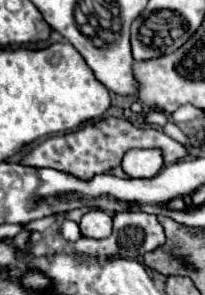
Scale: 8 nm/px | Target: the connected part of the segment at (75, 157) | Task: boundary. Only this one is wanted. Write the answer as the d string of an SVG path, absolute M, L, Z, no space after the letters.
M107 117L107 119L87 123L85 127L79 127L77 131L45 139L37 147L33 147L33 151L29 151L19 163L25 167L35 167L35 169L45 169L45 167L57 169L57 171L63 171L63 173L69 173L69 175L89 181L95 175L103 175L103 173L109 173L113 167L119 167L125 151L135 149L135 147L137 149L149 149L149 147L163 149L165 165L187 157L185 147L181 143L177 143L175 139L171 139L169 135L165 135L161 129L153 129L153 127L141 129L141 127L135 127L133 123L129 123L127 119Z

